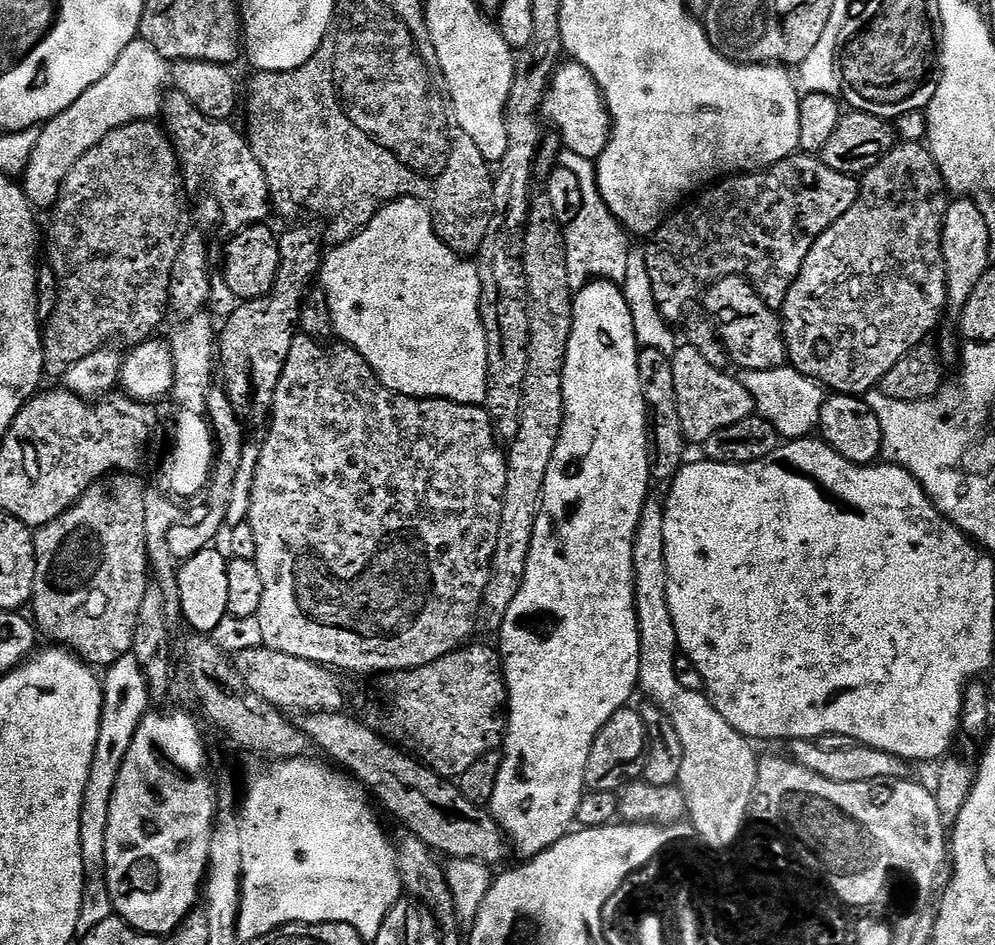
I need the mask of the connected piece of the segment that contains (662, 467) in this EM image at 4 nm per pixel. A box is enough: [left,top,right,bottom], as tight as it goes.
[638,347,686,481]

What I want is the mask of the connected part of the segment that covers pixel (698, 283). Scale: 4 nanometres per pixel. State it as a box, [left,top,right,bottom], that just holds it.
[643,154,860,322]

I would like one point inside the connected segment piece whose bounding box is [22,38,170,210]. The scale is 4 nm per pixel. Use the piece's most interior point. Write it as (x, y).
(133, 90)

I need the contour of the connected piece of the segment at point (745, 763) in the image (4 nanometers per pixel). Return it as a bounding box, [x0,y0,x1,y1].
[632,498,758,844]

